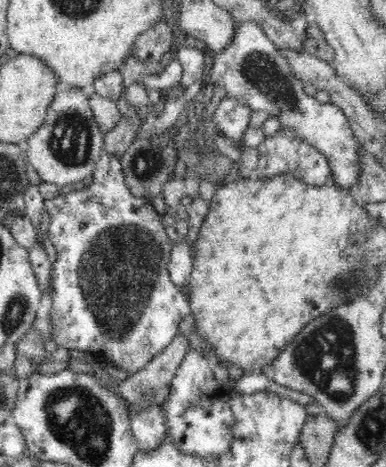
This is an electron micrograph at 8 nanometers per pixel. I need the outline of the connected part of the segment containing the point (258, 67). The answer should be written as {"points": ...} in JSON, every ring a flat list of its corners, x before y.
{"points":[[247,20,238,24,232,42,218,54,214,55,212,69,212,82,215,87,222,87,226,91,226,97,235,98,237,102,248,106,252,111,265,111,270,117,278,117,281,123,280,131,294,127,299,138,319,152,330,161,330,176,332,183,342,189,350,189,358,180,359,168,357,162,358,152,362,150,362,143,354,137,352,127,346,119,346,115,338,106,327,103,320,104,316,97,307,96,304,92,304,84,292,75,290,65,280,49,268,38,266,31,260,23]]}

